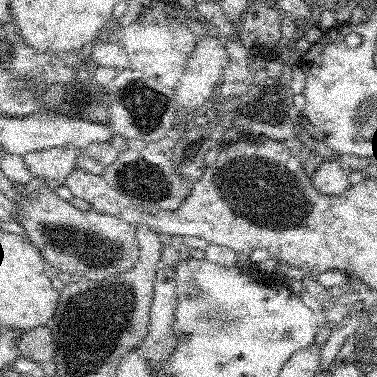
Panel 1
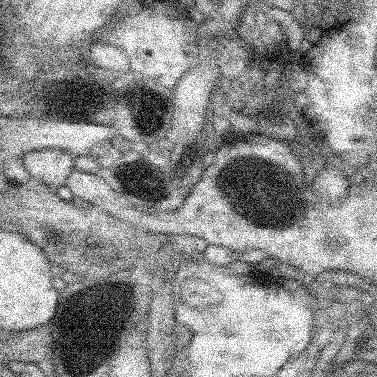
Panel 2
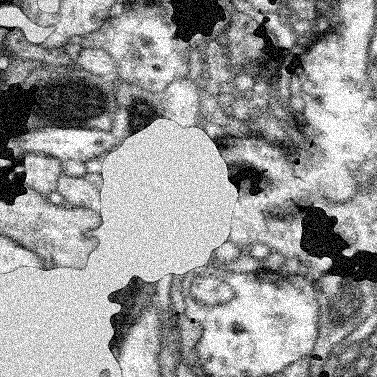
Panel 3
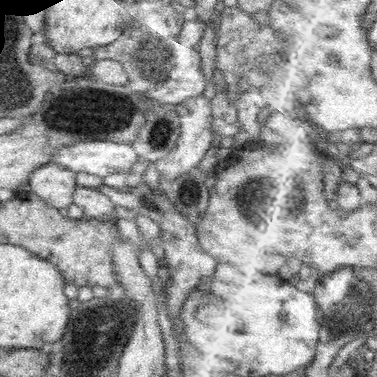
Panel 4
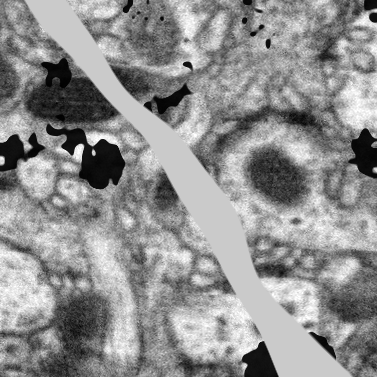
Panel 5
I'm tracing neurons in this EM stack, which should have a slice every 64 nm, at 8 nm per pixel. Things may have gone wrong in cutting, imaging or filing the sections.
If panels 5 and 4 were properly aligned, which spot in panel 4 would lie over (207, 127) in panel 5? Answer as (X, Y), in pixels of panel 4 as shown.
(201, 154)

